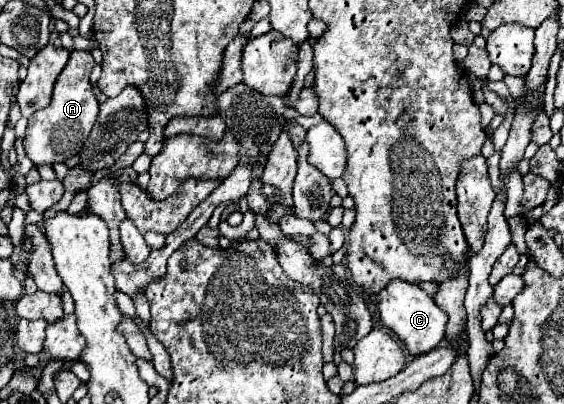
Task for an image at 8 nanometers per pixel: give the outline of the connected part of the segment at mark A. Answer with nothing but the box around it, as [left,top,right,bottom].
[24,51,98,165]

